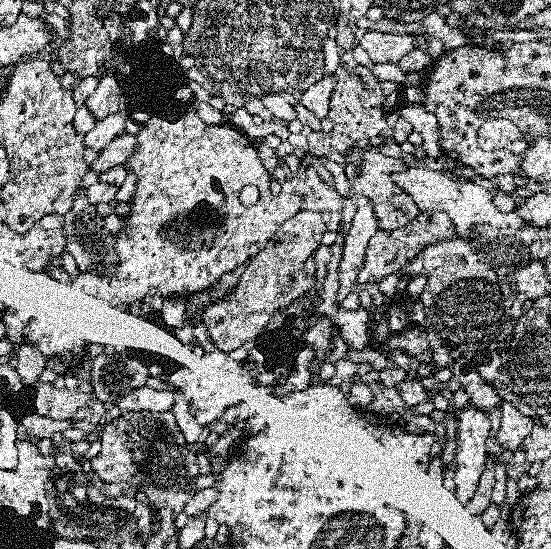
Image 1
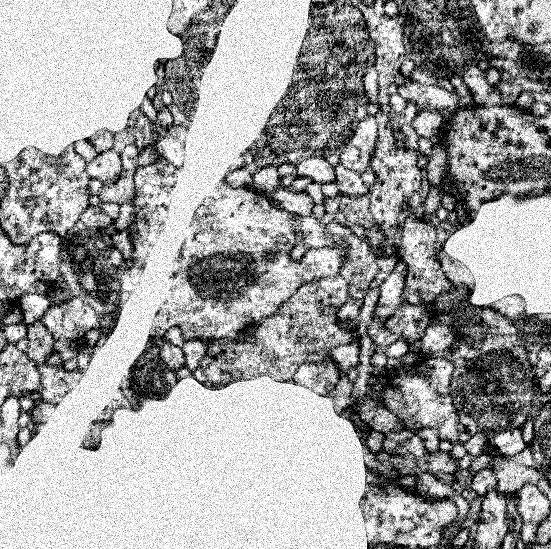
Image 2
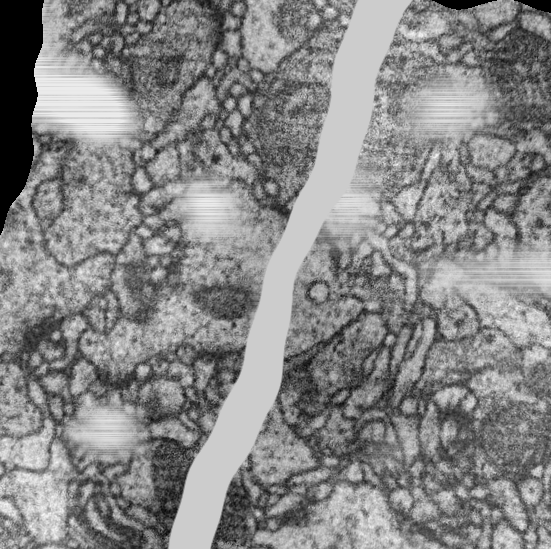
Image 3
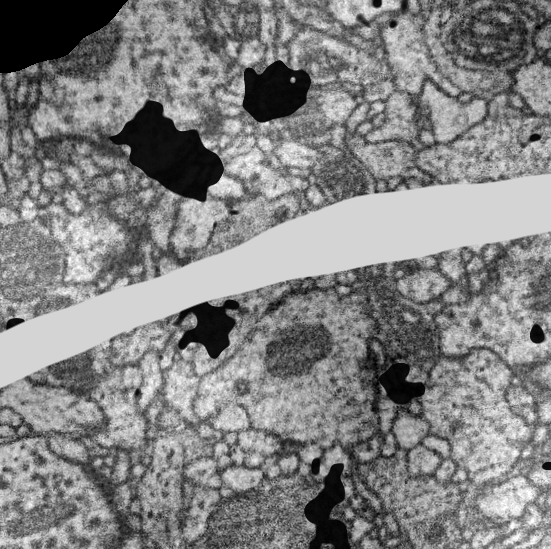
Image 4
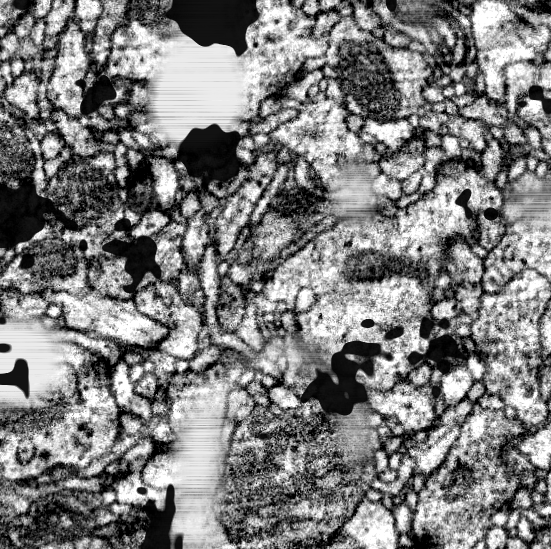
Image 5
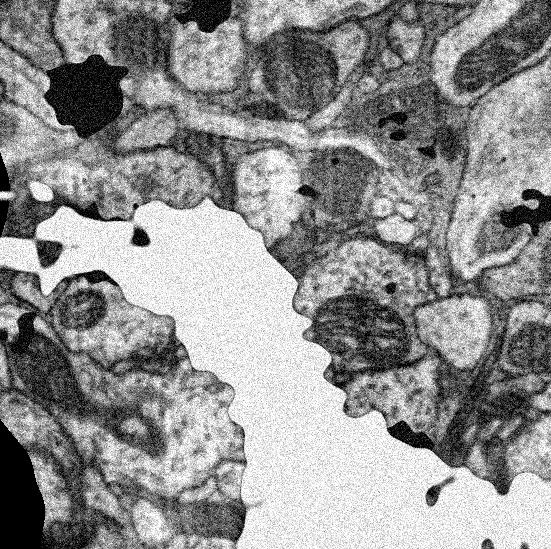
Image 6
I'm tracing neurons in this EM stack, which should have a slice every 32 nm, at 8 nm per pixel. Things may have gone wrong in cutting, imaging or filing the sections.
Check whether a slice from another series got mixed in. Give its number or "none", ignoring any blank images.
6

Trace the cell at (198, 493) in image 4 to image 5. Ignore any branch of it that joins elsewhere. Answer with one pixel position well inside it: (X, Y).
(240, 405)

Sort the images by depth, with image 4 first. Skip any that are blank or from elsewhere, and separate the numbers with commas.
4, 2, 1, 3, 5

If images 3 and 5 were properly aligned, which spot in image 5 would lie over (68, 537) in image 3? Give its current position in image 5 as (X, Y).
(464, 3)

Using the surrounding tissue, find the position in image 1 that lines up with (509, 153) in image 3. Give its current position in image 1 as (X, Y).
(405, 45)

